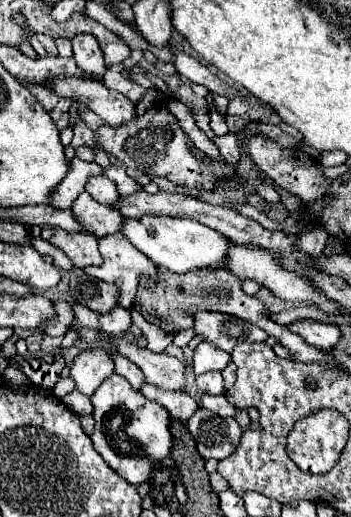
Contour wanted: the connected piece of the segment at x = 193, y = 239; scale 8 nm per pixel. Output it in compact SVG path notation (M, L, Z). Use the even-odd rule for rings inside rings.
M142 215L140 219L124 219L120 231L122 231L122 235L128 237L128 241L138 251L142 251L154 263L164 265L172 273L188 273L188 271L200 269L200 267L224 267L226 251L230 247L228 239L222 233L218 233L198 221L182 219L182 217Z

